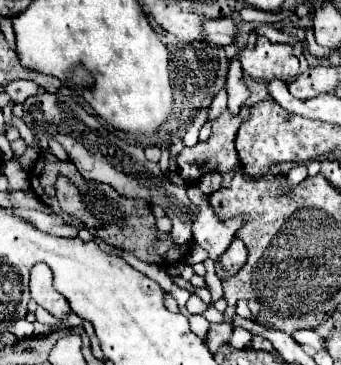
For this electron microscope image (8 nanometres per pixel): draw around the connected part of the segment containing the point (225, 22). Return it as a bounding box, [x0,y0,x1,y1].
[202,18,238,46]

